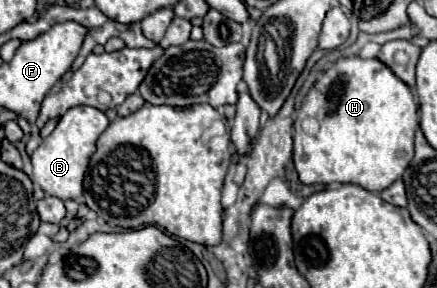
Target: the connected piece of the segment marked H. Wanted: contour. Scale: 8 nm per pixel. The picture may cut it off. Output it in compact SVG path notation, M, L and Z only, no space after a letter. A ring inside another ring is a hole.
M337 59L327 71L323 71L315 87L307 93L301 109L297 111L293 125L293 163L299 179L305 185L329 185L333 181L355 183L367 191L381 193L391 183L395 183L413 161L417 123L419 115L413 103L413 89L409 89L399 77L395 77L379 59ZM303 121L317 121L319 129L315 133L307 133L303 129Z

